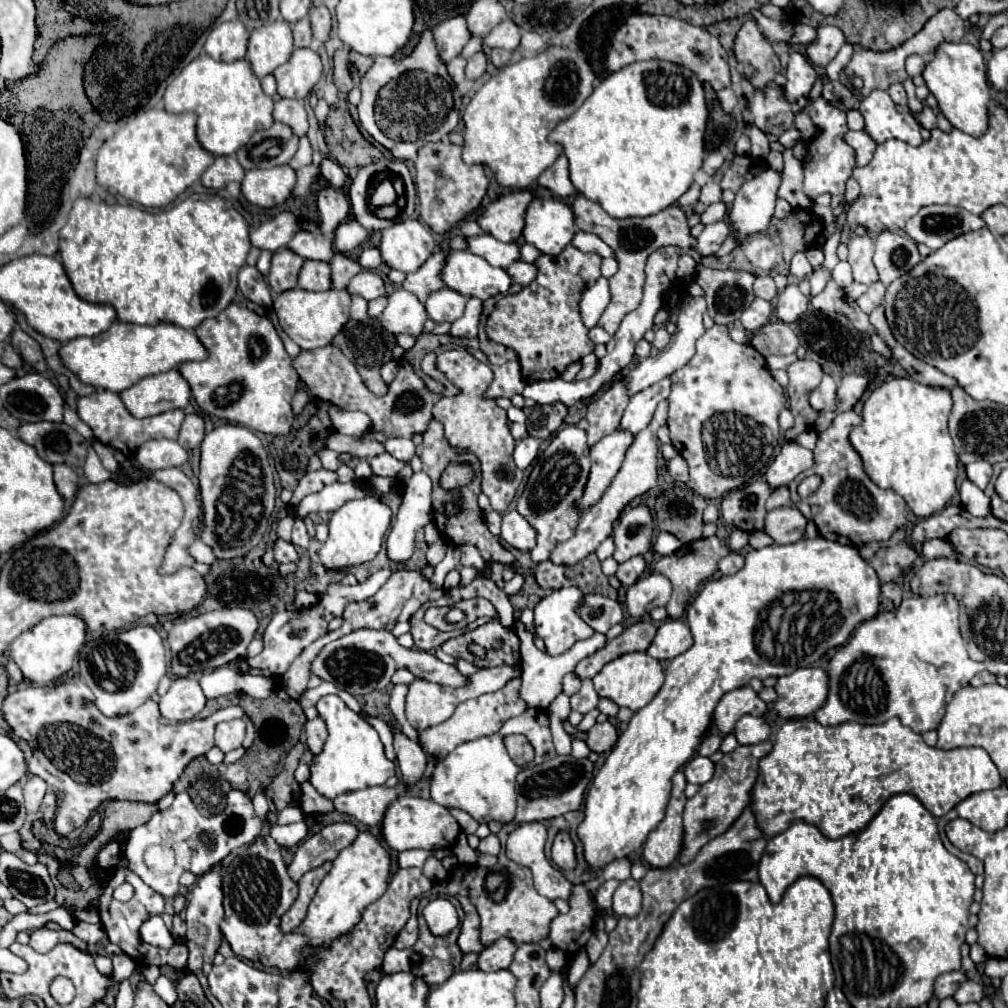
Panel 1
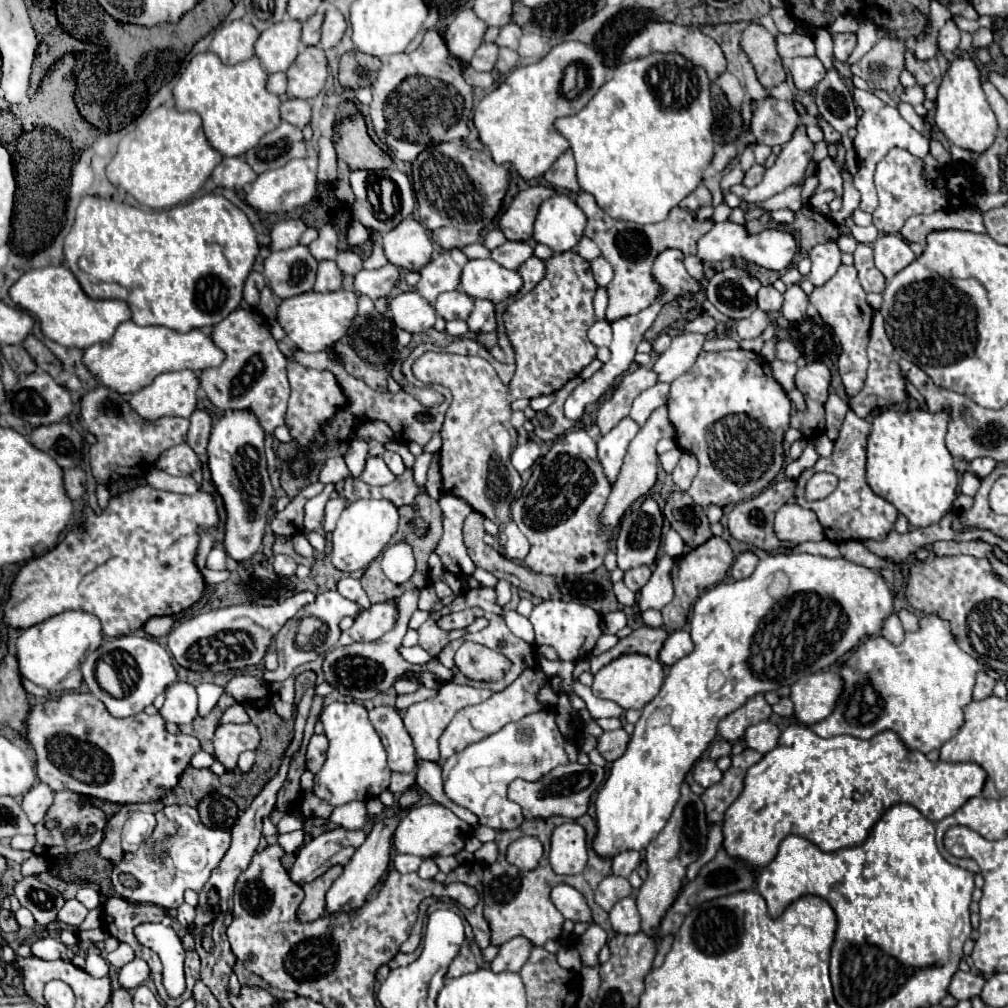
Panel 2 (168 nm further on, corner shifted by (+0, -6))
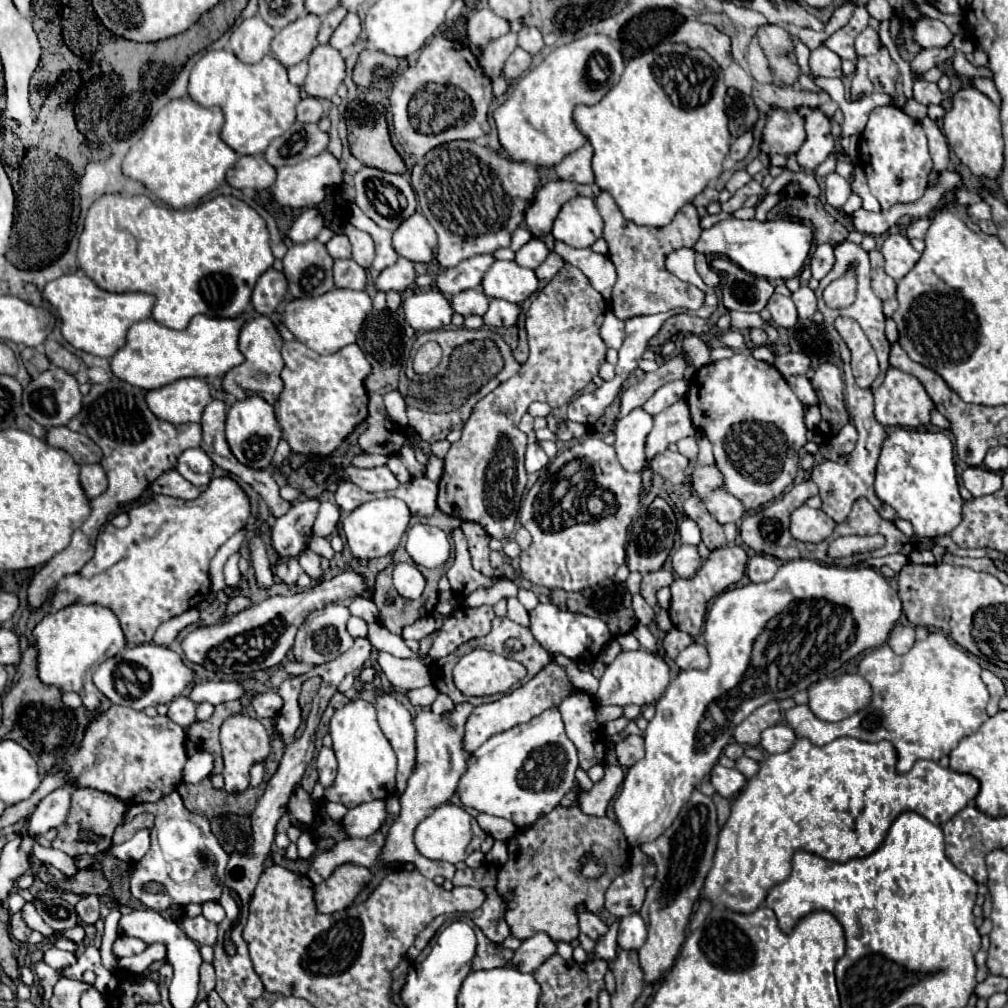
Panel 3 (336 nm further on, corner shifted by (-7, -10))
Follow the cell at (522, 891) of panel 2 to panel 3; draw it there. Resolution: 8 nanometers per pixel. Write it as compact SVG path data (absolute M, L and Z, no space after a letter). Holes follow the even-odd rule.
M555 806L549 814L541 816L537 820L537 824L533 824L529 830L517 832L511 840L507 840L507 848L509 848L509 860L499 870L497 892L499 892L501 900L507 904L505 920L515 938L525 940L537 932L545 932L553 942L575 940L579 934L577 916L575 916L577 902L587 902L587 910L595 912L607 926L611 926L617 920L603 906L603 894L611 884L611 872L615 878L615 876L623 874L629 866L629 844L615 820L611 820L607 816L603 816L603 818L587 816L577 806L569 806L569 808ZM587 856L591 856L599 864L603 864L605 874L601 874L599 878L585 878L581 872L583 872L583 864L587 862Z

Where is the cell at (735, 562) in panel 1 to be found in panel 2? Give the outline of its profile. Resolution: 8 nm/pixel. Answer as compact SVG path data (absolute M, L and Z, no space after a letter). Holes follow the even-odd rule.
M744 552L744 554L740 554L740 556L736 558L736 562L732 564L732 570L730 570L732 578L734 578L734 580L748 578L748 576L754 572L754 568L758 566L758 562L760 562L760 558L758 558L754 552Z

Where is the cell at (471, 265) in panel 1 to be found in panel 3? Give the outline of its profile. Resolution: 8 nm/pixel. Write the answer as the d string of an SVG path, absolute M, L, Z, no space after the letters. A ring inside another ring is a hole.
M495 260L481 280L481 290L485 296L501 298L513 304L521 304L537 288L539 280L533 270L505 260Z

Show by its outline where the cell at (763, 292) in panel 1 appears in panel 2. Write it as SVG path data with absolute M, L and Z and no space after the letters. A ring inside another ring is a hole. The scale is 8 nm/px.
M762 286L758 290L758 308L766 312L780 312L782 308L782 294L774 286Z

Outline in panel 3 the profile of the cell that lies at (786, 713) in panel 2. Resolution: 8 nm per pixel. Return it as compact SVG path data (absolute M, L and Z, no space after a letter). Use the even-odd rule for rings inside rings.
M931 632L927 640L917 640L905 654L897 656L887 644L871 650L859 662L859 674L871 684L873 698L869 706L841 722L823 722L811 714L808 705L797 705L785 712L787 724L797 736L809 738L817 746L825 746L841 736L863 742L893 742L899 762L897 772L907 772L915 760L933 760L947 756L959 740L977 732L985 722L985 706L989 692L979 678L981 666L943 632Z

